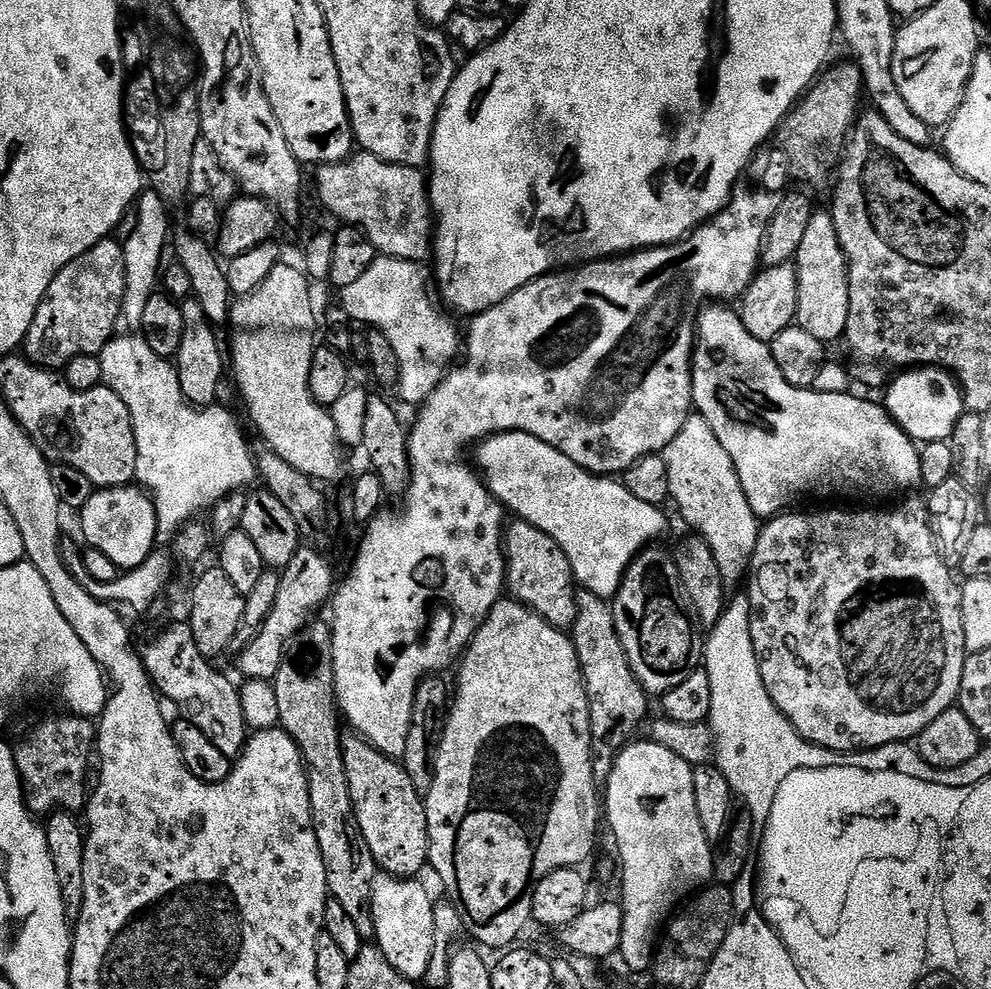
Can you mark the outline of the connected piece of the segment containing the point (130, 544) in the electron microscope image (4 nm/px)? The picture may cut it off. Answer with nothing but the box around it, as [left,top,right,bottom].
[86,486,157,570]

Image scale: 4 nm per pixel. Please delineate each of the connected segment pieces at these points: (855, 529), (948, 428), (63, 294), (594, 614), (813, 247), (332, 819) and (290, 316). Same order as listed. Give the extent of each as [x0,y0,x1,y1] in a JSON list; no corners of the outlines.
[[746,499,964,752],[887,367,966,444],[22,238,126,370],[570,590,649,781],[794,211,850,346],[271,618,378,938],[230,262,342,481]]

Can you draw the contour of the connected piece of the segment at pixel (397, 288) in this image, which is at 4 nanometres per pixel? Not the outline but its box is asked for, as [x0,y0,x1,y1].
[339,255,462,406]

